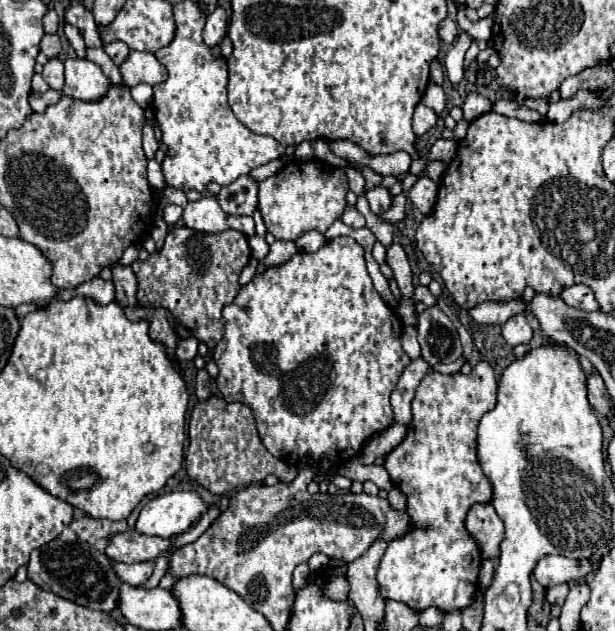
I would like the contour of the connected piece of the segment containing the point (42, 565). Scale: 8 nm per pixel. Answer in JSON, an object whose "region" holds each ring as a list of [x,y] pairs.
{"region":[[[55,539],[41,549],[35,549],[31,553],[31,561],[27,565],[27,575],[33,583],[37,583],[41,589],[57,593],[77,605],[89,607],[89,609],[99,609],[99,611],[113,611],[119,601],[119,589],[121,583],[111,559],[95,549],[89,543],[75,541],[75,543],[63,543],[61,539]]]}

